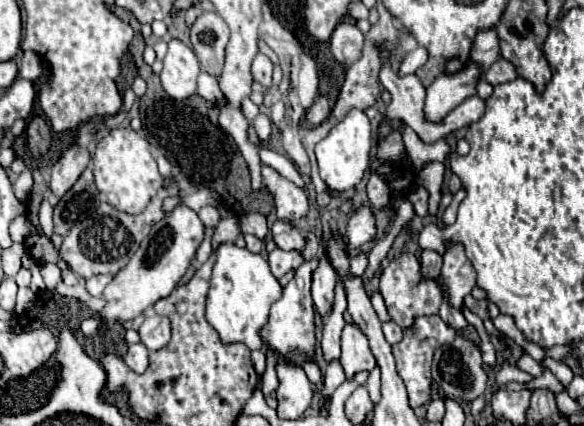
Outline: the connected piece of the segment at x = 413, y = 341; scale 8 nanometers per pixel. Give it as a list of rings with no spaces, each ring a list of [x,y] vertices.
[[[422,316],[422,318],[416,318],[414,326],[404,334],[402,342],[392,346],[392,352],[394,352],[394,358],[396,358],[396,368],[398,368],[400,378],[406,384],[412,408],[418,408],[418,406],[430,402],[430,380],[432,380],[430,378],[430,366],[432,366],[434,350],[440,348],[442,344],[452,342],[458,334],[460,332],[450,328],[450,326],[446,326],[440,320],[440,316]]]

